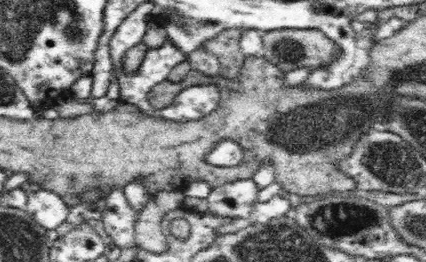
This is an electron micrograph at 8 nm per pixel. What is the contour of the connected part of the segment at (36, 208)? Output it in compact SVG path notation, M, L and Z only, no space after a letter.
M43 189L28 193L25 210L35 223L48 230L66 222L70 212L68 204L57 193Z

